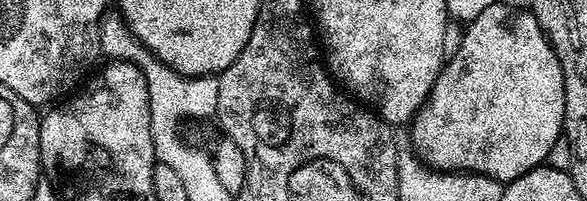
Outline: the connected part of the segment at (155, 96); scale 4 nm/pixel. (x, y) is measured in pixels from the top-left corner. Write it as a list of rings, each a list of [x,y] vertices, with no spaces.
[[[123,19],[105,20],[100,26],[100,48],[103,56],[118,61],[133,61],[144,73],[148,84],[148,98],[150,99],[150,131],[152,142],[156,148],[156,159],[167,163],[182,179],[182,183],[194,183],[196,161],[206,159],[209,154],[203,148],[191,149],[180,142],[176,134],[176,124],[183,117],[209,117],[216,111],[218,103],[218,80],[211,77],[187,77],[170,66],[164,65],[150,50],[141,45],[138,38],[128,30],[128,25]]]

